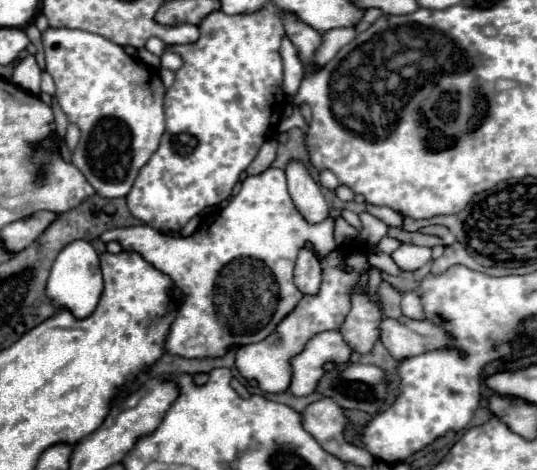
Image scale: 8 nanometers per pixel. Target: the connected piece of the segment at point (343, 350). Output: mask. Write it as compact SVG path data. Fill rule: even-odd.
M322 332L316 334L308 346L290 360L292 364L292 384L290 390L294 396L308 396L318 386L318 380L324 376L324 364L334 360L334 364L350 362L350 348L342 340L340 332Z

